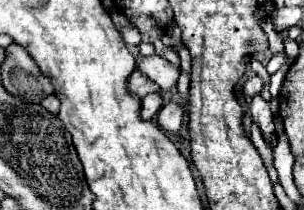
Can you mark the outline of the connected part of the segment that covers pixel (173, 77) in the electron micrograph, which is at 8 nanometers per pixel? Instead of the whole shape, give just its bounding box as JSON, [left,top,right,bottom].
[136,55,180,91]

